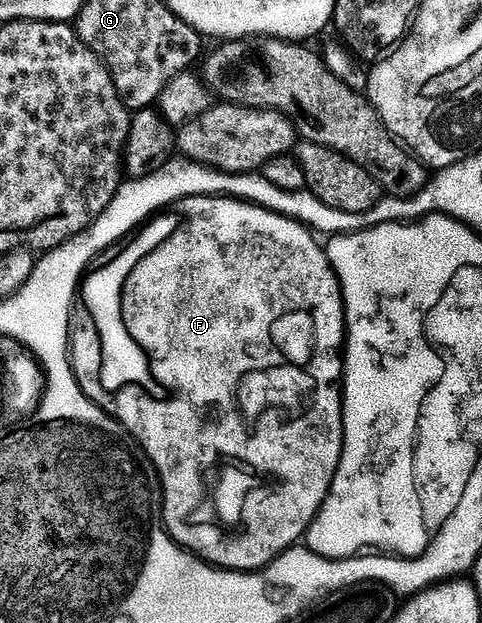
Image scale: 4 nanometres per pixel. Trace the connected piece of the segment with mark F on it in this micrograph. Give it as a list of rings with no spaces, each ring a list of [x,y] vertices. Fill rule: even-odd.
[[[228,191],[228,193],[227,193],[227,194],[226,194],[226,196],[225,196],[225,195],[188,195],[188,196],[185,196],[185,195],[183,195],[183,194],[181,194],[181,195],[178,195],[178,196],[175,196],[175,197],[174,197],[174,199],[167,199],[167,201],[165,201],[165,202],[164,202],[164,203],[160,203],[160,204],[159,204],[159,205],[157,205],[157,206],[156,206],[156,207],[154,207],[154,208],[153,208],[153,210],[149,210],[149,211],[147,211],[147,213],[146,213],[146,215],[168,215],[168,217],[174,217],[174,215],[180,215],[180,229],[178,229],[178,231],[176,231],[176,235],[174,235],[174,237],[170,237],[170,239],[168,239],[168,243],[166,243],[166,245],[164,245],[164,247],[162,247],[162,249],[160,249],[160,251],[156,251],[156,253],[152,253],[152,255],[151,255],[151,256],[149,256],[149,257],[144,257],[144,258],[143,258],[143,259],[142,259],[142,258],[140,258],[140,251],[142,251],[142,249],[140,249],[140,247],[142,247],[142,243],[140,243],[140,245],[138,245],[138,249],[136,249],[136,245],[134,245],[134,247],[132,247],[132,253],[128,253],[128,255],[120,255],[120,257],[118,257],[118,258],[114,258],[114,257],[109,257],[109,259],[107,259],[107,258],[105,258],[105,257],[103,257],[103,258],[101,258],[101,263],[102,263],[102,265],[109,265],[109,267],[112,267],[112,269],[118,269],[118,275],[124,275],[124,279],[122,279],[122,285],[120,285],[120,293],[118,293],[118,311],[120,311],[120,321],[122,321],[122,327],[124,327],[124,331],[126,331],[126,335],[128,335],[128,337],[130,337],[130,341],[132,341],[132,343],[134,343],[134,345],[136,345],[136,347],[138,347],[138,351],[140,351],[140,355],[142,355],[142,359],[144,359],[144,365],[146,365],[146,373],[148,373],[148,379],[150,379],[150,385],[146,385],[146,383],[142,383],[142,381],[138,381],[138,383],[136,383],[136,387],[134,387],[134,393],[132,393],[132,395],[130,395],[130,397],[128,397],[128,399],[126,399],[126,401],[124,401],[124,403],[120,403],[120,409],[118,409],[118,411],[117,411],[117,413],[116,413],[116,414],[114,414],[114,418],[115,418],[115,419],[117,419],[117,420],[118,420],[118,422],[119,422],[119,423],[121,423],[121,424],[122,424],[122,426],[123,426],[123,427],[125,427],[125,428],[126,428],[126,430],[127,430],[127,431],[129,431],[129,433],[130,433],[130,435],[131,435],[131,436],[132,436],[132,438],[134,438],[134,439],[135,439],[135,440],[136,440],[136,441],[137,441],[137,443],[139,443],[139,445],[140,445],[140,446],[142,446],[142,447],[143,447],[143,449],[145,449],[145,451],[146,451],[146,456],[147,456],[147,457],[149,457],[149,459],[150,459],[150,460],[151,460],[151,461],[152,461],[152,462],[153,462],[153,463],[154,463],[154,468],[156,468],[156,469],[157,469],[157,470],[158,470],[158,479],[159,479],[159,480],[160,480],[160,481],[164,481],[164,484],[165,484],[165,488],[164,488],[164,510],[165,510],[165,524],[164,524],[164,526],[165,526],[165,528],[166,528],[166,530],[167,530],[167,531],[169,531],[169,533],[170,533],[170,535],[171,535],[171,536],[172,536],[172,538],[173,538],[173,539],[174,539],[174,542],[175,542],[175,543],[177,543],[177,544],[178,544],[178,546],[179,546],[179,547],[181,547],[181,548],[183,548],[183,549],[185,549],[185,550],[187,550],[187,551],[189,551],[189,552],[191,552],[191,553],[193,553],[193,554],[195,554],[195,555],[197,555],[197,556],[198,556],[198,558],[199,558],[199,559],[201,559],[201,560],[203,560],[203,561],[205,561],[205,562],[207,562],[207,563],[209,563],[209,564],[211,564],[211,565],[213,565],[213,566],[215,566],[215,567],[217,567],[217,568],[219,568],[219,569],[225,569],[225,570],[228,570],[228,571],[245,571],[245,572],[247,572],[247,573],[249,573],[249,572],[252,572],[252,571],[261,571],[261,570],[262,570],[262,568],[263,568],[263,567],[265,567],[265,566],[266,566],[266,564],[268,564],[268,563],[270,563],[270,562],[271,562],[271,561],[273,561],[273,560],[274,560],[274,559],[275,559],[275,558],[276,558],[276,556],[278,556],[278,555],[282,555],[282,554],[283,554],[283,553],[284,553],[284,552],[285,552],[285,551],[286,551],[286,550],[287,550],[287,549],[288,549],[288,548],[290,548],[290,547],[293,547],[293,546],[295,546],[295,544],[297,544],[297,543],[298,543],[298,542],[299,542],[299,540],[301,540],[301,539],[298,539],[298,538],[300,538],[300,537],[301,537],[301,535],[302,535],[302,538],[303,538],[303,536],[305,536],[305,535],[306,535],[306,534],[307,534],[307,532],[309,532],[309,530],[310,530],[310,523],[311,523],[311,522],[312,522],[312,521],[313,521],[313,520],[314,520],[314,519],[315,519],[315,518],[316,518],[316,517],[317,517],[317,515],[318,515],[318,511],[319,511],[319,509],[321,509],[321,508],[322,508],[322,506],[323,506],[323,505],[324,505],[324,501],[325,501],[325,500],[326,500],[326,498],[327,498],[327,497],[328,497],[328,493],[329,493],[329,492],[330,492],[330,486],[331,486],[331,485],[332,485],[332,481],[333,481],[333,480],[334,480],[334,478],[335,478],[335,477],[336,477],[336,469],[337,469],[337,468],[338,468],[338,466],[339,466],[339,465],[340,465],[340,457],[341,457],[341,456],[342,456],[342,385],[343,385],[343,382],[344,382],[344,344],[345,344],[345,341],[346,341],[346,312],[345,312],[345,310],[344,310],[344,308],[343,308],[343,306],[342,306],[342,287],[341,287],[341,286],[340,286],[340,284],[338,284],[338,274],[336,274],[336,272],[335,272],[335,271],[334,271],[334,267],[333,267],[333,266],[332,266],[332,264],[331,264],[331,263],[330,263],[330,258],[328,258],[328,256],[326,256],[326,253],[325,253],[325,250],[324,250],[324,247],[323,247],[323,244],[322,244],[322,243],[321,243],[321,242],[320,242],[320,243],[319,243],[319,244],[318,244],[318,243],[317,243],[317,241],[316,241],[316,240],[314,240],[314,238],[316,238],[316,235],[315,235],[315,232],[314,232],[314,231],[313,231],[313,230],[311,230],[311,228],[309,228],[309,227],[307,227],[307,226],[306,226],[306,224],[305,224],[305,223],[300,223],[300,222],[298,222],[298,220],[296,220],[296,219],[290,219],[290,218],[288,218],[288,216],[287,216],[287,215],[281,215],[281,214],[280,214],[280,213],[276,213],[276,212],[275,212],[275,211],[270,211],[270,210],[269,210],[269,209],[268,209],[268,205],[263,205],[263,204],[262,204],[262,201],[258,201],[258,199],[252,199],[252,197],[246,197],[246,195],[239,195],[239,194],[238,194],[238,193],[237,193],[237,192],[235,192],[235,191]],[[196,415],[200,415],[200,417],[202,417],[202,415],[212,415],[212,419],[214,419],[214,423],[218,423],[218,427],[216,427],[216,429],[214,429],[214,431],[208,431],[208,433],[204,433],[204,435],[208,435],[208,437],[204,437],[204,439],[208,439],[208,441],[216,441],[216,443],[208,443],[208,445],[204,445],[204,441],[202,441],[202,443],[200,443],[200,425],[198,425],[198,421],[196,421]],[[210,445],[214,445],[214,447],[222,447],[222,451],[210,451],[210,449],[208,449],[208,451],[206,451],[206,447],[210,447]],[[204,461],[214,461],[214,469],[216,469],[216,475],[218,475],[218,491],[222,491],[222,497],[224,497],[224,499],[222,499],[222,501],[226,501],[226,505],[222,505],[222,509],[220,509],[220,527],[218,527],[218,529],[216,529],[216,531],[214,531],[214,533],[212,533],[212,507],[210,507],[210,509],[208,509],[208,511],[206,511],[206,513],[202,513],[202,515],[200,515],[200,517],[198,517],[198,519],[196,519],[196,527],[188,527],[188,523],[184,523],[184,519],[186,519],[186,515],[188,515],[188,513],[190,513],[190,511],[192,511],[192,507],[194,507],[194,505],[196,505],[196,503],[198,503],[198,497],[200,497],[200,481],[198,481],[198,477],[200,477],[200,471],[202,471],[202,467],[200,467],[200,465],[202,465],[202,463],[204,463]],[[230,471],[238,471],[238,473],[240,473],[240,475],[242,475],[242,477],[246,477],[246,481],[230,481],[230,483],[232,483],[232,489],[230,489],[230,491],[228,491],[228,489],[226,489],[226,487],[222,487],[222,485],[226,485],[226,483],[224,483],[224,481],[226,481],[226,477],[228,477],[228,475],[230,475]],[[240,483],[246,483],[246,485],[248,485],[248,487],[246,487],[246,491],[244,491],[244,489],[242,489],[242,491],[240,491],[240,495],[242,495],[242,509],[238,509],[238,505],[240,505],[240,499],[236,499],[236,489],[234,489],[234,487],[236,487],[236,485],[240,485]],[[230,495],[232,495],[232,497],[234,497],[234,499],[232,499],[232,503],[234,503],[234,505],[236,505],[236,507],[234,507],[234,511],[240,511],[240,541],[234,541],[234,519],[228,519],[228,517],[230,517],[230,515],[228,515],[228,513],[230,513]]]

